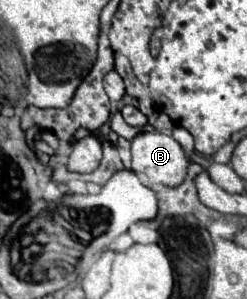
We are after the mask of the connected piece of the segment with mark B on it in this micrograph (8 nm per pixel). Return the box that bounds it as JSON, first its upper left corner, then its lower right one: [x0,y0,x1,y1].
[131,133,187,187]

